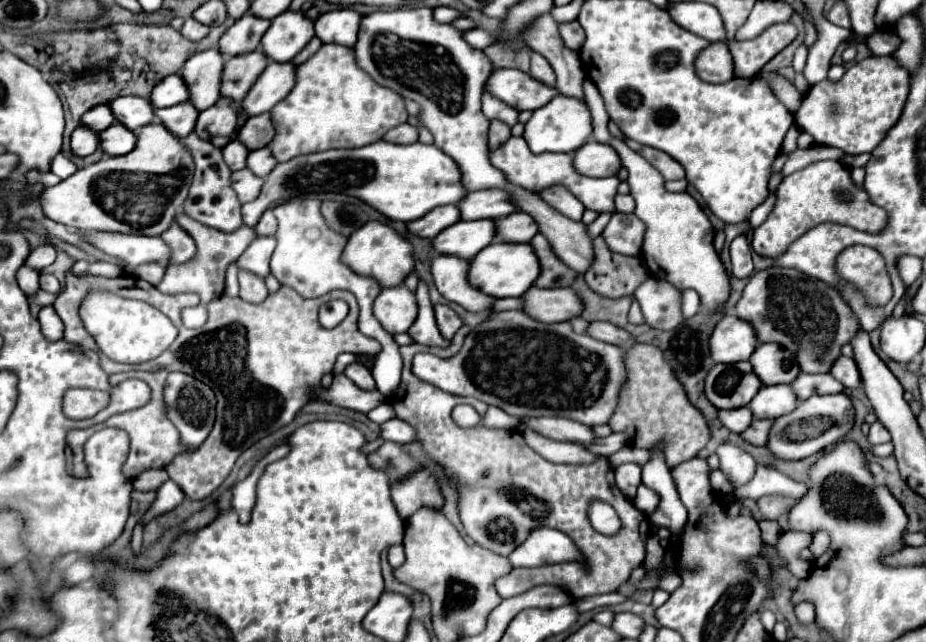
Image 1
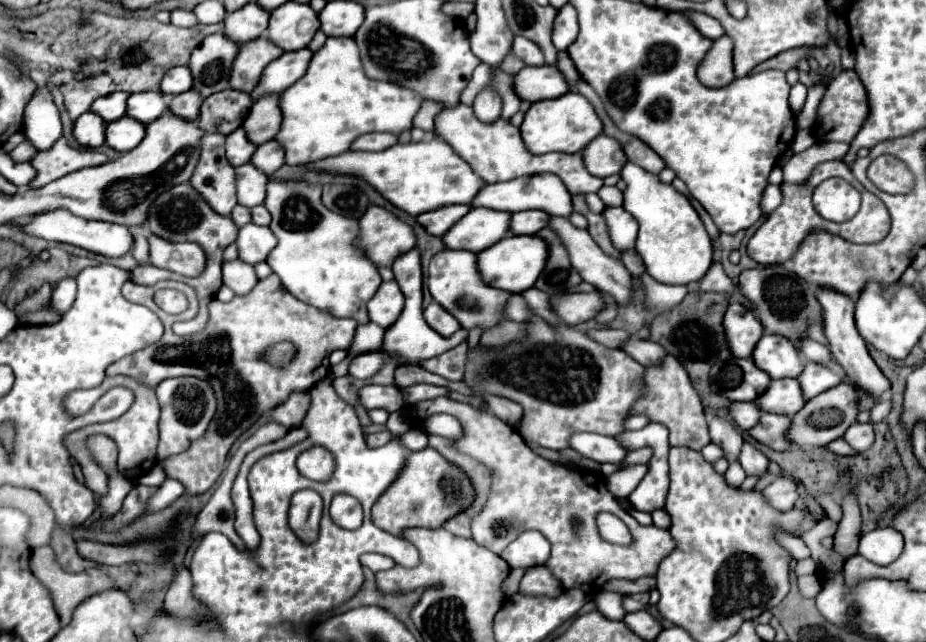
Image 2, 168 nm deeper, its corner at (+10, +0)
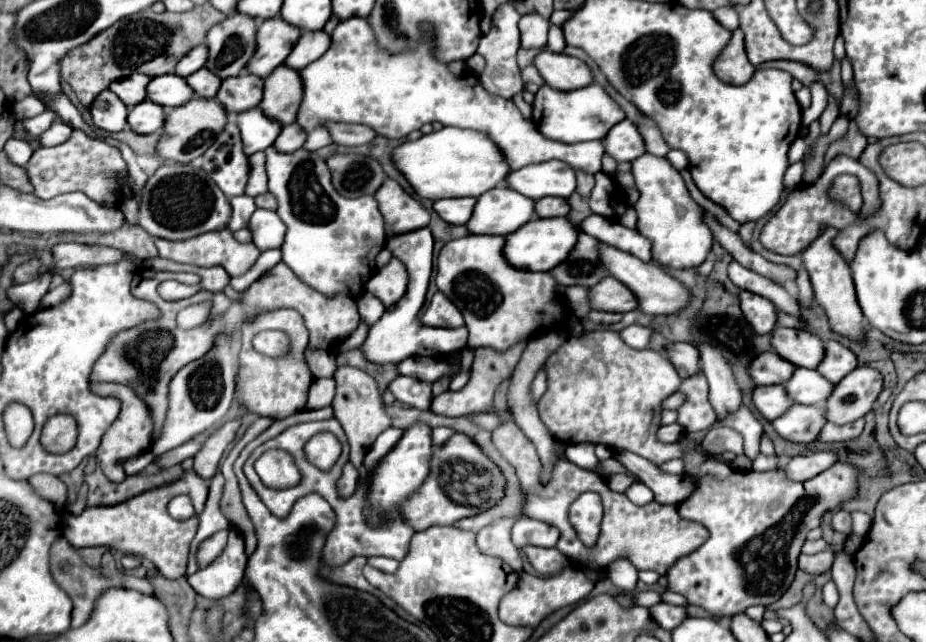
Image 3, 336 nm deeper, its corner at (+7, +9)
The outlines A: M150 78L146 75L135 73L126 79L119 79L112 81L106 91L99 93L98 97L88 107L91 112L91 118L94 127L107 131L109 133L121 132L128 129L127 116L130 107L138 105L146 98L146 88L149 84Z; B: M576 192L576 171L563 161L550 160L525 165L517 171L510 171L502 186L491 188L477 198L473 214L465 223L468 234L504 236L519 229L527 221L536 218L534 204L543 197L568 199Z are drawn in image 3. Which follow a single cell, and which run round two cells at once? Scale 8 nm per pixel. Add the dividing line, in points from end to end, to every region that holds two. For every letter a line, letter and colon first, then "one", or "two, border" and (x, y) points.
A: two, border (108, 90), (119, 99), (129, 108)
B: two, border (502, 186), (507, 186), (513, 191), (520, 192), (535, 200)

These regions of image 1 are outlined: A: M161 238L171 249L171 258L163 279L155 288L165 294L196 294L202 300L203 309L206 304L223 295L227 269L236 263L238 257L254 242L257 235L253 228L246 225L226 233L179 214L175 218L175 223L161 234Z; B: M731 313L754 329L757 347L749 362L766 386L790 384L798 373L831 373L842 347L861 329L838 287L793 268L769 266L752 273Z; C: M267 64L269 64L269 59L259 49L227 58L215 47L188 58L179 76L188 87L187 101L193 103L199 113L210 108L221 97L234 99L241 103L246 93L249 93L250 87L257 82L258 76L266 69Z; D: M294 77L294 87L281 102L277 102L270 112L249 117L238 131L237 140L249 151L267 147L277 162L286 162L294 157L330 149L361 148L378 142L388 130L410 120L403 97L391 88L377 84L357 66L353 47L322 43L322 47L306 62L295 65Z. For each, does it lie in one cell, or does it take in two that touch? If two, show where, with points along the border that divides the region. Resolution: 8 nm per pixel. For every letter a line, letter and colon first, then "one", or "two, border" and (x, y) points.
A: two, border (175, 223), (193, 240), (195, 254), (181, 264), (169, 265)
B: two, border (757, 345), (764, 342), (777, 342), (793, 356), (801, 372)
C: two, border (228, 58), (221, 69), (219, 85), (219, 94), (221, 96)
D: two, border (269, 112), (274, 135), (267, 146)

